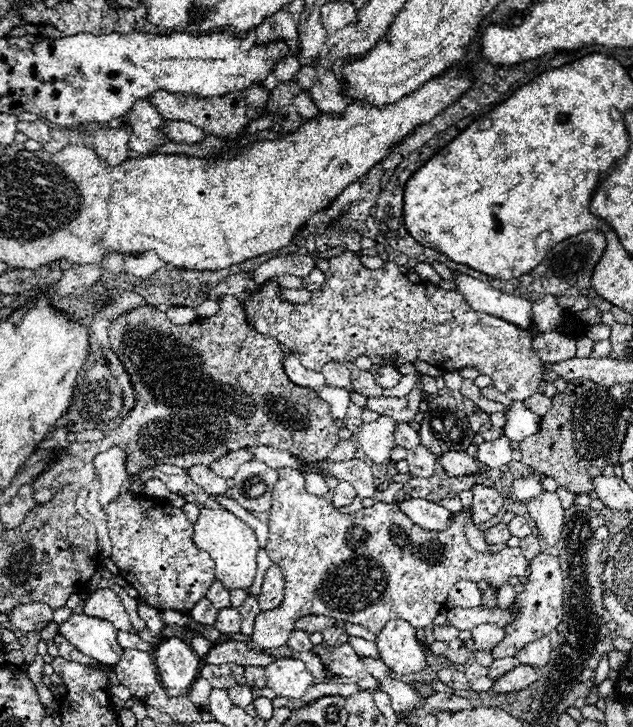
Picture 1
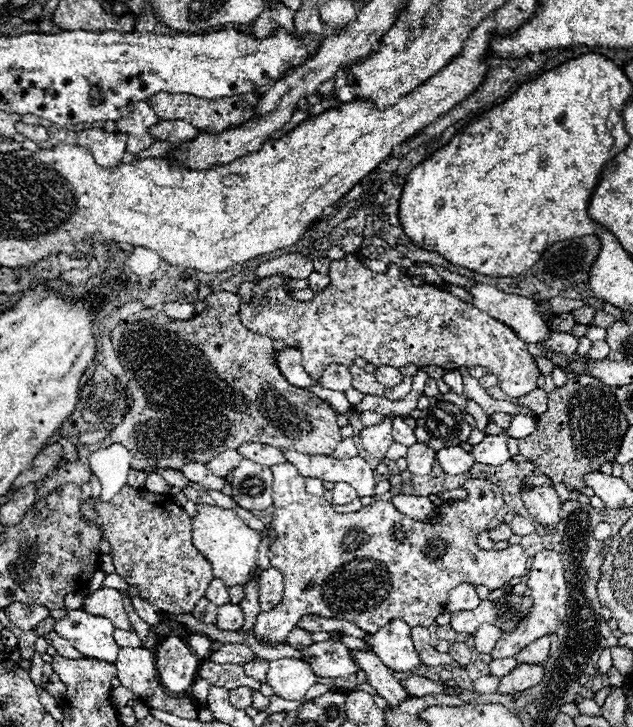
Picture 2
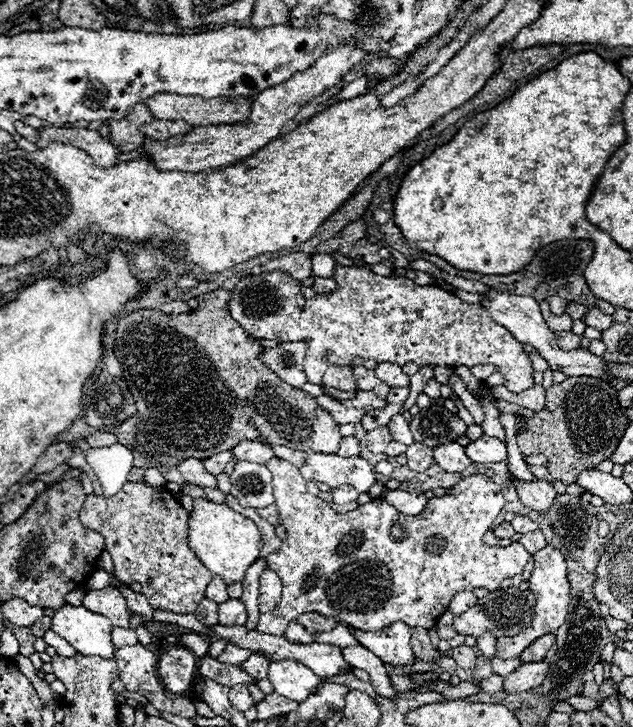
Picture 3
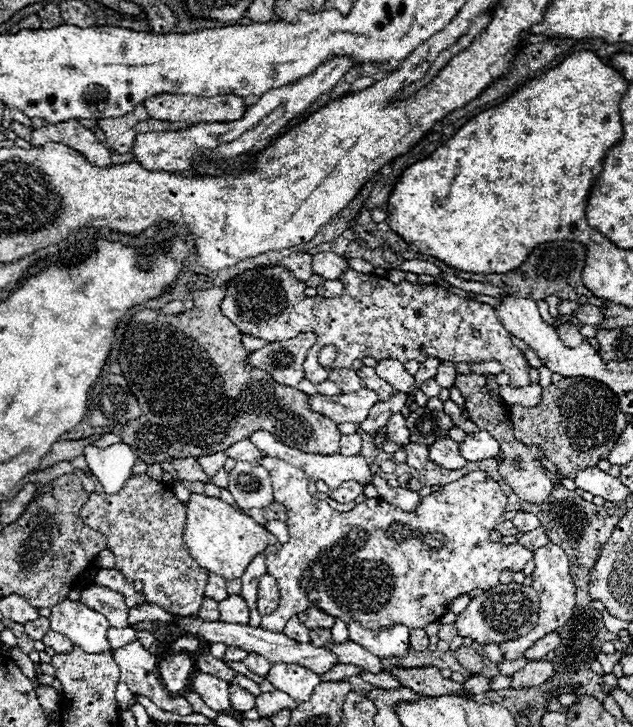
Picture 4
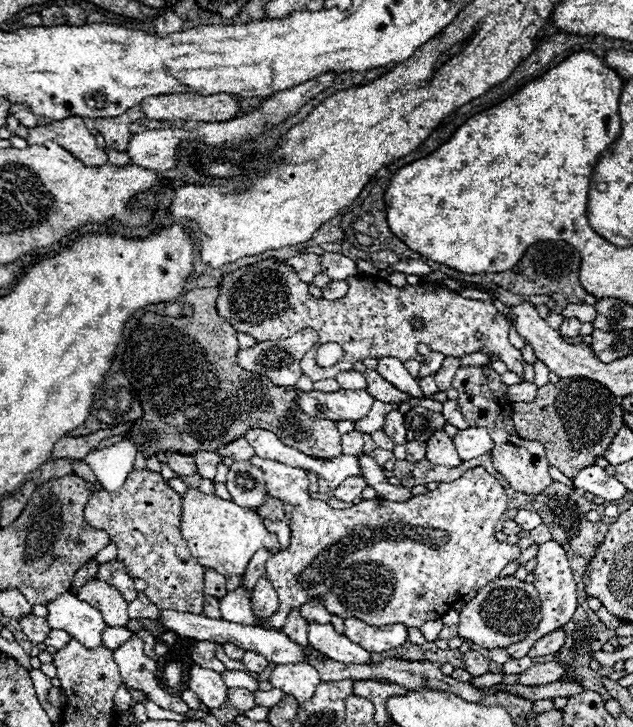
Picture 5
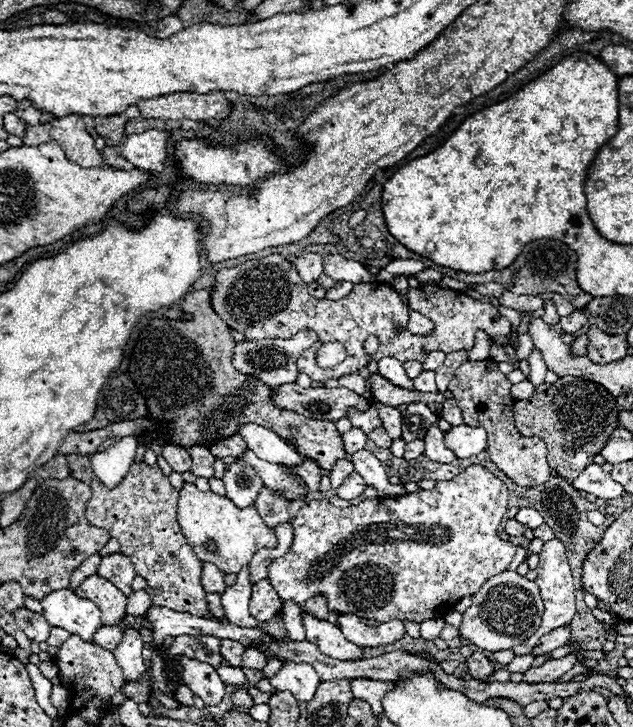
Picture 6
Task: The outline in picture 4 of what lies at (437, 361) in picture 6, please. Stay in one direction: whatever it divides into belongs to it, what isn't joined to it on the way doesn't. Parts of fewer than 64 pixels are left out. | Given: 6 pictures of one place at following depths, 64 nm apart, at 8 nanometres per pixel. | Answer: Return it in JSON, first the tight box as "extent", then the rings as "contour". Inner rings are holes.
{"extent":[414,358,440,386],"contour":[[[428,358],[424,364],[420,364],[418,372],[414,374],[414,378],[416,378],[416,384],[420,386],[420,384],[422,384],[422,382],[426,382],[428,378],[434,378],[434,376],[436,376],[436,370],[438,370],[438,366],[440,366],[440,360],[432,360],[432,358]]]}

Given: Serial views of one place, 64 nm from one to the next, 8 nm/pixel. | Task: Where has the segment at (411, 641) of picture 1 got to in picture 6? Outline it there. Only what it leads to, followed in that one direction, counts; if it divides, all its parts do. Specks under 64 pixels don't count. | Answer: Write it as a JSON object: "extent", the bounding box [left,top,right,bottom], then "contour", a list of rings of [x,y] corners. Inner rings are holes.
{"extent":[338,614,406,648],"contour":[[[340,614],[338,622],[340,622],[340,630],[344,632],[346,640],[350,640],[352,644],[358,644],[362,648],[386,646],[386,644],[392,644],[392,642],[404,638],[404,634],[406,634],[404,624],[398,620],[376,624],[372,620],[364,620],[354,614]]]}

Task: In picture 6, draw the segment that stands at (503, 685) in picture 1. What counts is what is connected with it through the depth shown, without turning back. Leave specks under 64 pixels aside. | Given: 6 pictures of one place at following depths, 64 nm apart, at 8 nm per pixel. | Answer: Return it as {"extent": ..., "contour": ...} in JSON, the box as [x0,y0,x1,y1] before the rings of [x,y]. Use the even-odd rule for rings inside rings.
{"extent":[524,656,576,684],"contour":[[[564,656],[558,660],[548,660],[542,666],[530,668],[524,672],[524,682],[526,684],[538,684],[538,682],[556,682],[562,674],[566,674],[572,666],[576,664],[574,656]]]}

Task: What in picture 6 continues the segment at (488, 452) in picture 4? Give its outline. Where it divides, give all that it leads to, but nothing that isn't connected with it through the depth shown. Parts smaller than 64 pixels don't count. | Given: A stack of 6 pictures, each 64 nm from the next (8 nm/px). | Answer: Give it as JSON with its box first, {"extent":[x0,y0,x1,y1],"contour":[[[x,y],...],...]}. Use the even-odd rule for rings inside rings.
{"extent":[444,426,488,458],"contour":[[[454,426],[450,432],[444,432],[448,446],[454,448],[458,458],[470,458],[478,456],[482,450],[488,448],[488,434],[482,426]]]}

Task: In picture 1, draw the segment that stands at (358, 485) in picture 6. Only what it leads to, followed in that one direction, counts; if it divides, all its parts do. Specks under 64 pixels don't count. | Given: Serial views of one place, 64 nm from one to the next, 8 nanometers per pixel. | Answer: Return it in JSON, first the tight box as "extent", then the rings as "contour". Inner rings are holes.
{"extent":[332,480,356,508],"contour":[[[340,480],[340,484],[332,490],[332,504],[334,504],[336,508],[348,506],[354,498],[356,498],[356,490],[352,488],[352,484],[348,484],[348,482],[344,482],[344,480]]]}

